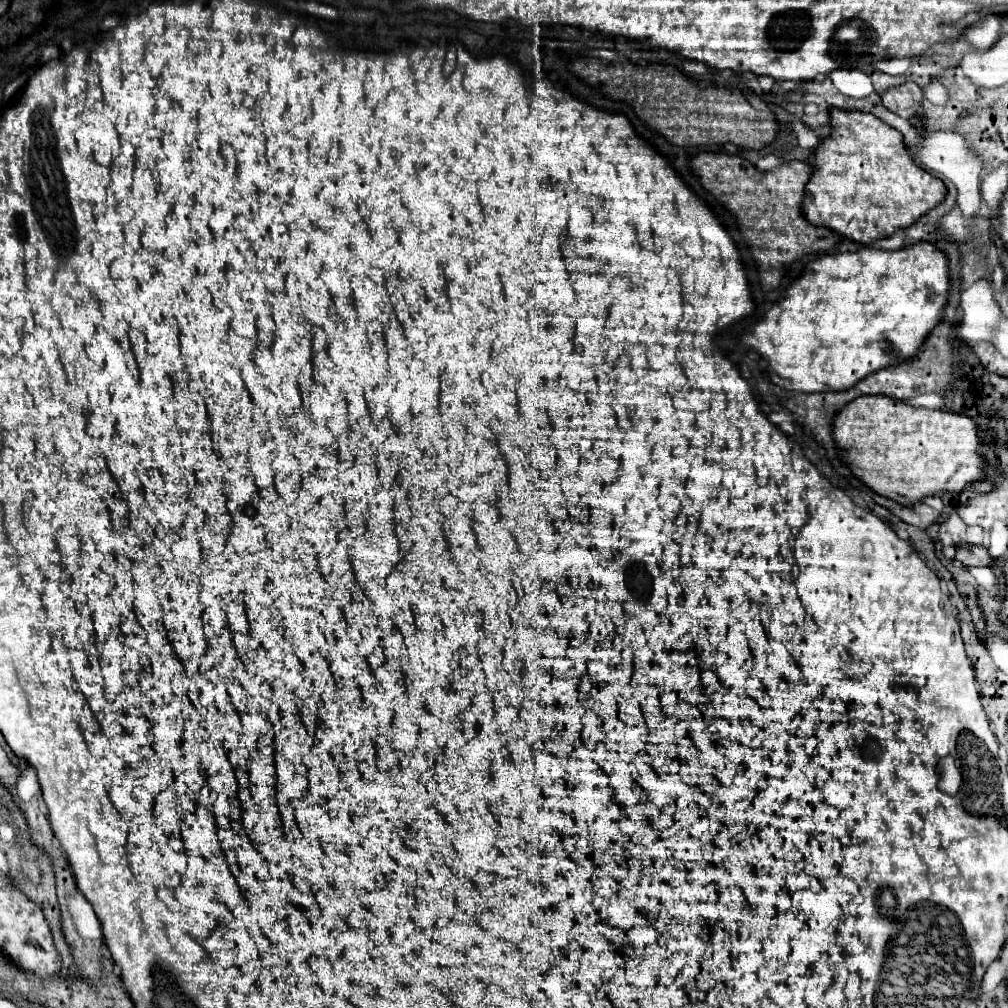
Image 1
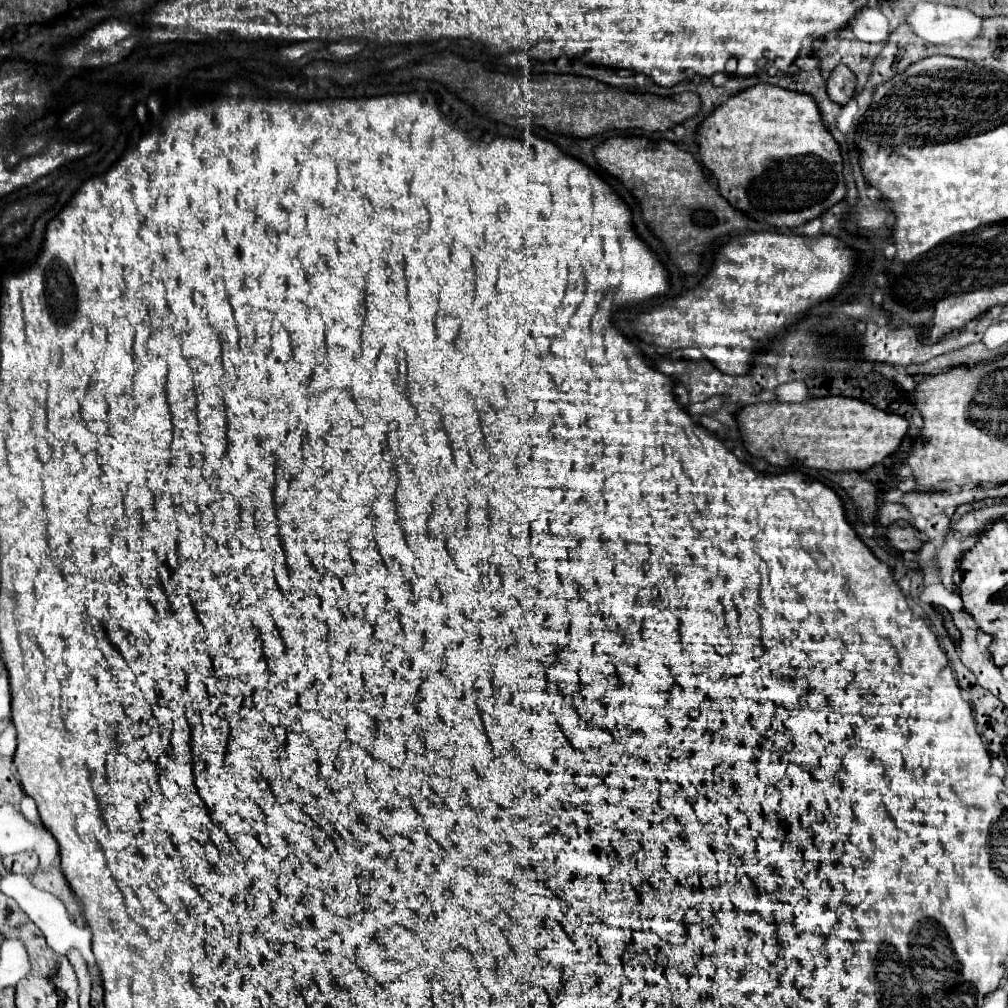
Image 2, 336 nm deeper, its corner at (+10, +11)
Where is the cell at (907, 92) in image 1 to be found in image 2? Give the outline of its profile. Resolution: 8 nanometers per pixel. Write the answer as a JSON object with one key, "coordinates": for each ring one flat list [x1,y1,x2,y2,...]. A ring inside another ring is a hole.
{"coordinates":[[836,66,834,72,830,74,830,78,826,80,826,88,828,88,828,94,834,102,846,104,856,94,856,76,850,68]]}

